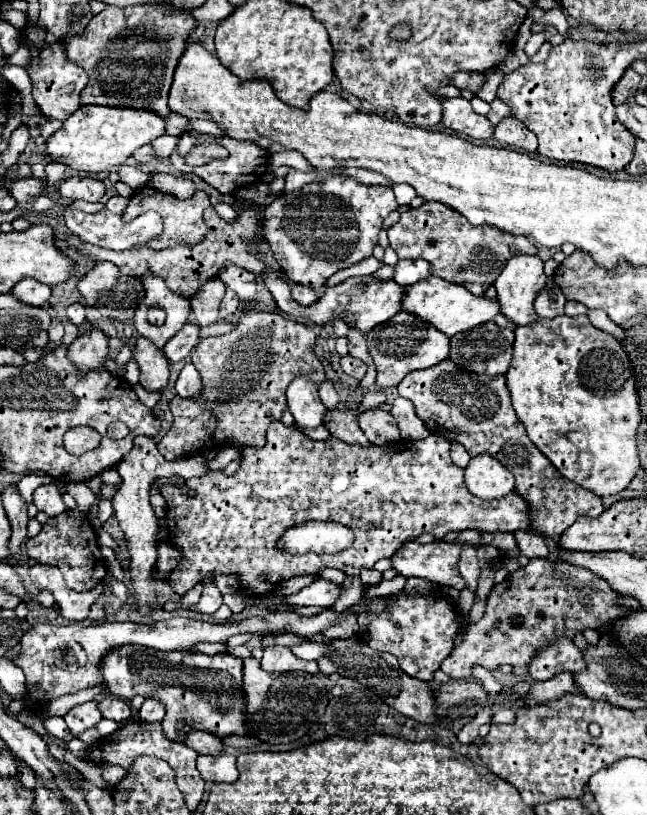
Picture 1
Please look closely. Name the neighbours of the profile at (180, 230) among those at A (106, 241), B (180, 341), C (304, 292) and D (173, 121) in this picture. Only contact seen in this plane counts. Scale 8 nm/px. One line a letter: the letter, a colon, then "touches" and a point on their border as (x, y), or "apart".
A: touches (140, 215)
B: apart
C: apart
D: apart

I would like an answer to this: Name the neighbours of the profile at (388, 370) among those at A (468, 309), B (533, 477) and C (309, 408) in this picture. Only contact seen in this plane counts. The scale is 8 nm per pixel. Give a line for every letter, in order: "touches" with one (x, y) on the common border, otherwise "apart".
A: touches (428, 322)
B: touches (420, 369)
C: apart

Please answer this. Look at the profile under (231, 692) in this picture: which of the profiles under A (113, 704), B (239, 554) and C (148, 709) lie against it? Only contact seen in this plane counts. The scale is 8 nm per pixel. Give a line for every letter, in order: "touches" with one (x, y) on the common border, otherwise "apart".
A: touches (117, 696)
B: apart
C: touches (160, 704)

